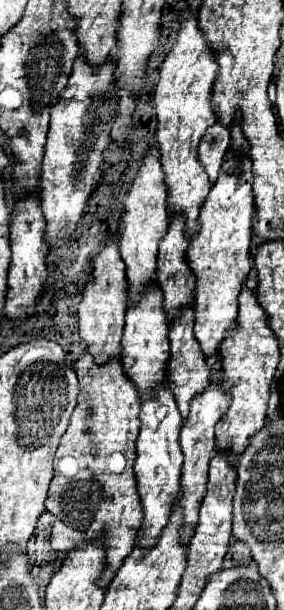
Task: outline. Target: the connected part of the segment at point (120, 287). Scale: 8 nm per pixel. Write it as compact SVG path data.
M111 237L105 249L93 261L93 279L83 291L83 301L79 307L79 335L85 349L93 355L95 363L105 365L121 355L121 335L123 317L127 311L127 277L125 265L119 255L119 237Z

